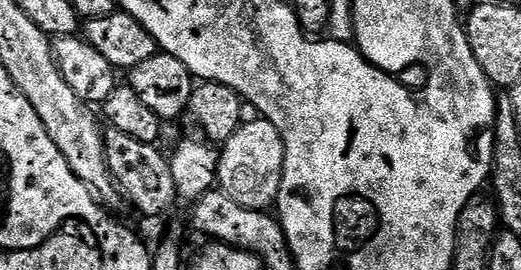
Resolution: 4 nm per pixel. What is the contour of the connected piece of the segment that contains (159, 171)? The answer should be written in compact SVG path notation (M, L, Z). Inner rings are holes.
M106 125L102 129L109 172L114 183L123 190L132 204L145 216L153 218L161 215L174 199L172 170L168 157L163 156L154 144L139 142L117 127Z

